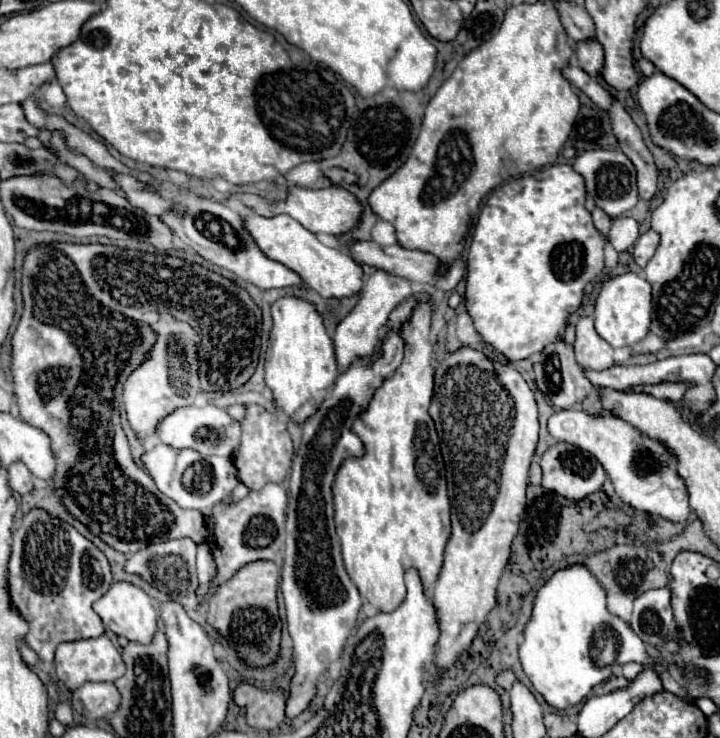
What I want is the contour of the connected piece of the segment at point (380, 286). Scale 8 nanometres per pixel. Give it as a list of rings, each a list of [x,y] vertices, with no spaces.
[[[376,270],[370,276],[364,292],[360,294],[358,304],[336,326],[336,332],[334,332],[334,354],[336,354],[336,362],[338,362],[340,372],[346,370],[346,366],[352,366],[358,358],[370,356],[374,352],[378,336],[386,324],[386,318],[390,316],[390,310],[394,310],[394,306],[398,306],[398,302],[402,302],[402,298],[410,298],[410,294],[412,294],[412,286],[404,278],[390,276],[382,270]]]

